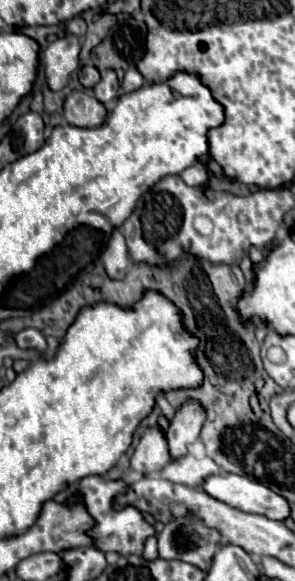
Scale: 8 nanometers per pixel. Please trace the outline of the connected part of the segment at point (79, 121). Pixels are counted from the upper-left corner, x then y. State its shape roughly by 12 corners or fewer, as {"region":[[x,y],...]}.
{"region":[[72,91],[64,119],[96,127],[108,109],[88,91]]}

